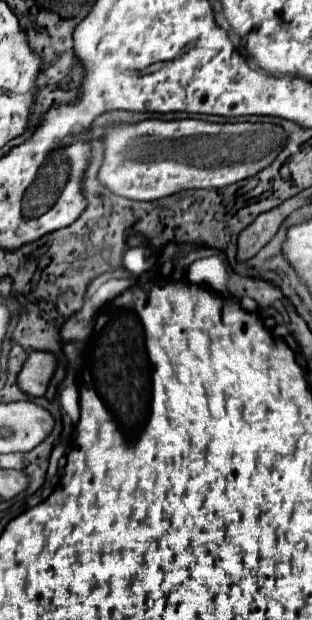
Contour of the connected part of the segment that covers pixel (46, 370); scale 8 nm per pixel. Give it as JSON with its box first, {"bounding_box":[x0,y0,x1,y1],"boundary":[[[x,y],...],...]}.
{"bounding_box":[17,351,55,397],"boundary":[[[41,351],[29,353],[27,361],[23,363],[17,375],[19,389],[29,397],[43,397],[53,371],[55,371],[55,357],[51,353]]]}

